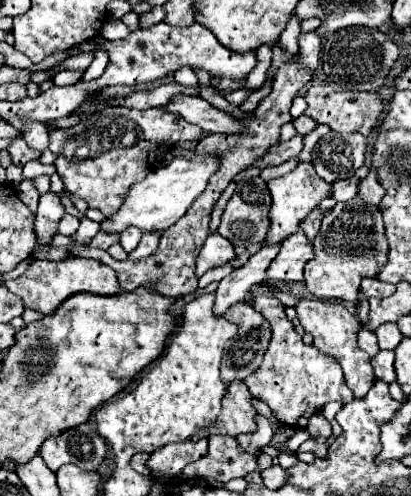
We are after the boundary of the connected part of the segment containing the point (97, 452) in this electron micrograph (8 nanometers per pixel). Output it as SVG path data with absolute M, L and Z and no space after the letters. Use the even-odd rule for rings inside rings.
M84 423L44 441L40 447L40 457L54 473L66 463L82 467L84 471L98 471L106 459L106 441L90 423Z

